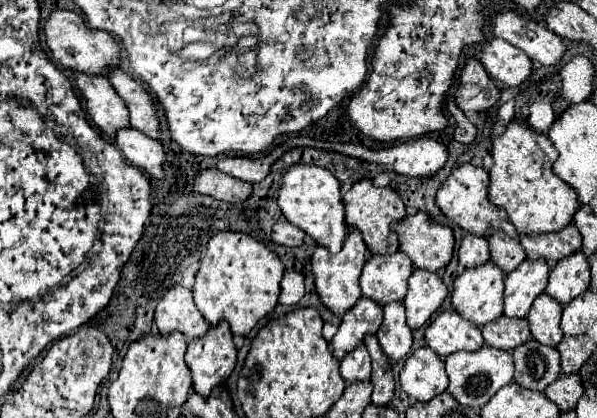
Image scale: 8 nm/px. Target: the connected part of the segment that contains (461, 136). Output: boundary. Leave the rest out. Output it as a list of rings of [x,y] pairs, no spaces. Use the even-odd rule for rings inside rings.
[[[453,99],[447,101],[447,109],[449,109],[451,117],[455,119],[455,141],[459,141],[459,143],[467,143],[467,145],[473,143],[475,137],[477,137],[477,129],[475,129],[475,125],[469,123],[469,119],[465,117],[465,113],[455,105]]]

